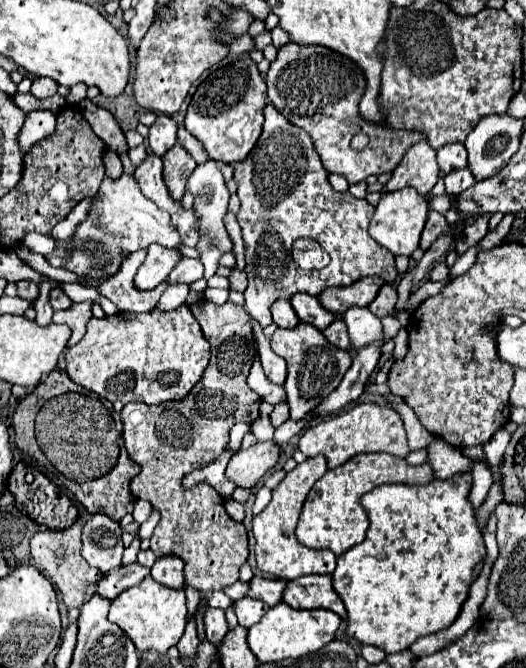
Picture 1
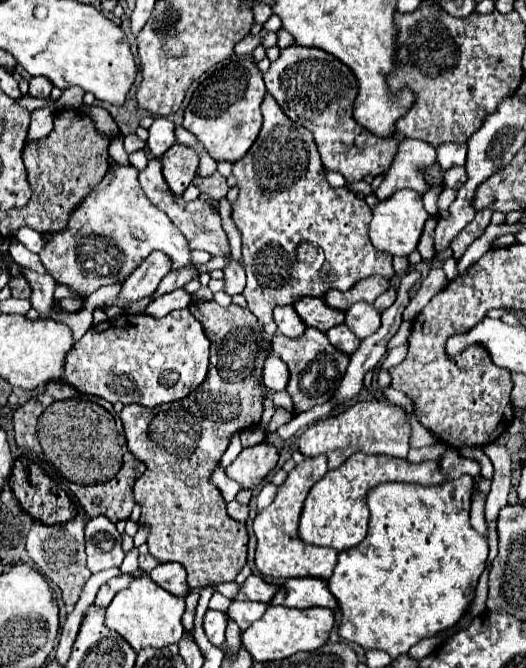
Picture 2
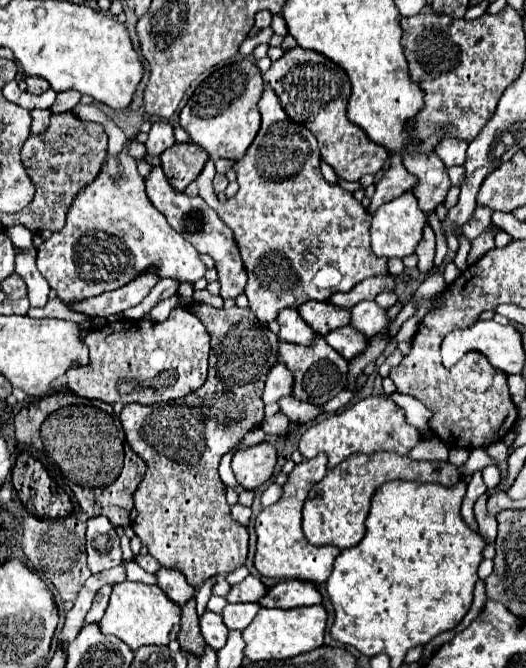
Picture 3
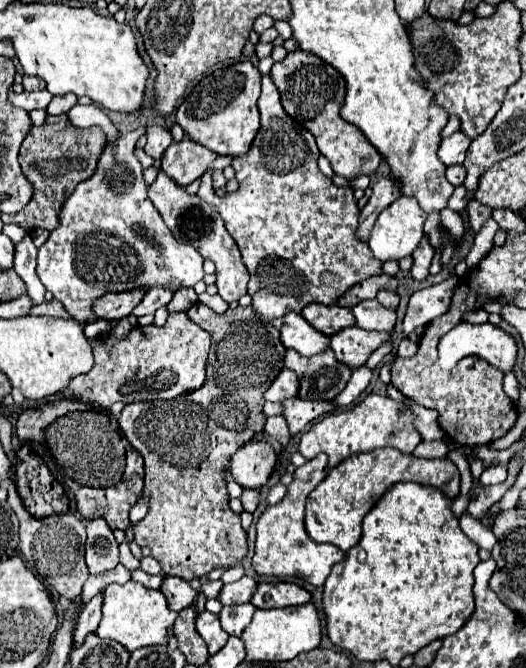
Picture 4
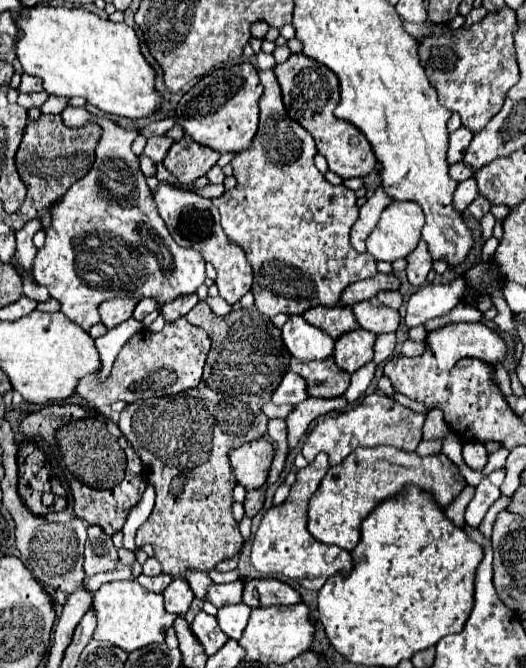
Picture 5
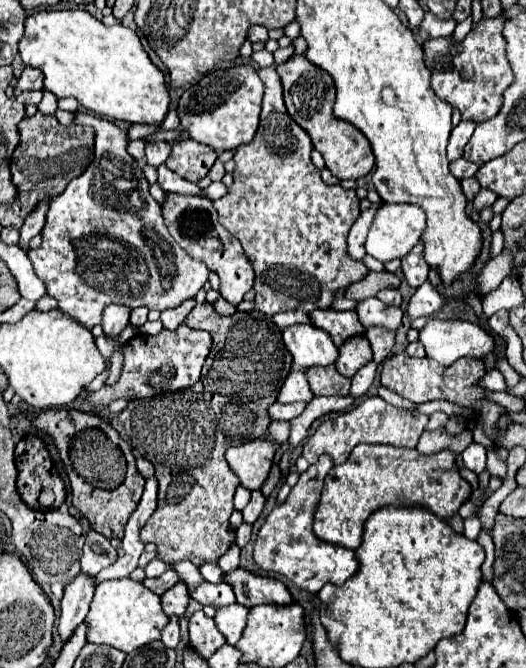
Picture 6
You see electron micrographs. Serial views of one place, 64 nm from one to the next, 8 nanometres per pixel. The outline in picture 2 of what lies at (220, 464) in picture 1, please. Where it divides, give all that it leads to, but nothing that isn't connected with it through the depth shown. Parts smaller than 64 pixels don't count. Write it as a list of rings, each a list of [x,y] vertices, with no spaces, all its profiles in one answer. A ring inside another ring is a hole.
[[[220,464],[214,468],[214,472],[212,472],[210,480],[218,486],[218,490],[222,492],[222,496],[224,496],[224,500],[226,500],[226,502],[232,502],[232,500],[234,500],[234,496],[238,494],[238,490],[240,490],[240,486],[224,474],[224,470],[222,470],[222,466],[220,466]]]

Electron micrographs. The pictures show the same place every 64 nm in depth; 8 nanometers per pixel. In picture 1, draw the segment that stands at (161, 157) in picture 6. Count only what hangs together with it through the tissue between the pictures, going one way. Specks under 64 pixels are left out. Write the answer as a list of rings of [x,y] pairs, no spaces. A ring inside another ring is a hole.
[[[158,114],[156,122],[150,126],[150,134],[148,134],[150,150],[152,150],[156,156],[166,154],[166,152],[178,142],[176,130],[178,130],[178,124],[172,120],[172,116]]]

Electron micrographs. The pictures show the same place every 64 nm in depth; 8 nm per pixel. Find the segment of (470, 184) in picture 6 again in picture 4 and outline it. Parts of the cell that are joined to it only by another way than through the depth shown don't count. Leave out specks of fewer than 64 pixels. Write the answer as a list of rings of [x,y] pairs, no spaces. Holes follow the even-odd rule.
[[[458,186],[458,188],[454,188],[454,192],[452,192],[452,196],[450,196],[450,200],[448,200],[448,208],[450,210],[462,210],[466,206],[466,190],[462,188],[462,186]]]

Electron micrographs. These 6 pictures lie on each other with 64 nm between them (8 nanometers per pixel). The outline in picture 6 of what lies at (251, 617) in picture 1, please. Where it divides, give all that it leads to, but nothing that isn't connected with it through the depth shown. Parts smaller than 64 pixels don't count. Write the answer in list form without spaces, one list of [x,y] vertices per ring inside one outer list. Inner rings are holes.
[[[232,604],[232,606],[218,608],[214,622],[218,630],[226,636],[226,642],[236,644],[246,628],[246,618],[248,618],[248,608],[242,604]]]

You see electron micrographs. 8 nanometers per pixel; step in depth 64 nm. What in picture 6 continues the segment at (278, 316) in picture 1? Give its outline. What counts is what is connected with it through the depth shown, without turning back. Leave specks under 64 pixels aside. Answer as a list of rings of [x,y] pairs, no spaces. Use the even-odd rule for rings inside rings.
[[[312,324],[288,326],[282,332],[282,340],[298,370],[306,370],[308,366],[328,366],[338,358],[338,348],[332,338]]]

